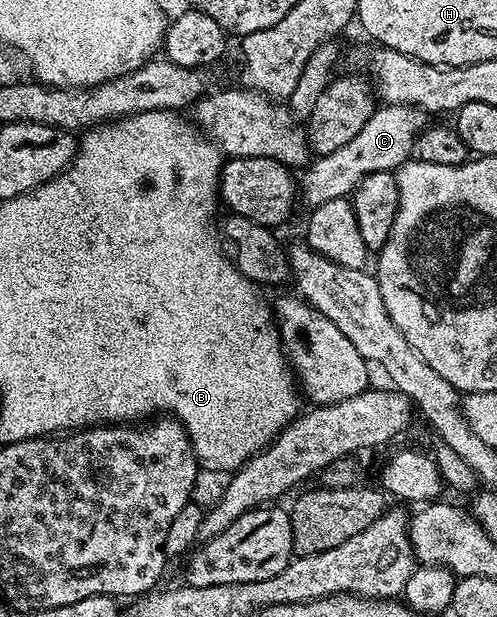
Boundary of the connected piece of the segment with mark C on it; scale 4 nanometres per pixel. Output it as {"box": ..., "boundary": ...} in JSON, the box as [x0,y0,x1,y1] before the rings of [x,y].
{"box":[299,105,427,207],"boundary":[[[382,105],[371,120],[359,128],[359,136],[347,140],[343,148],[335,148],[335,152],[312,159],[311,165],[304,171],[306,174],[299,178],[299,190],[304,201],[306,198],[310,207],[327,204],[327,200],[352,195],[357,185],[370,174],[393,172],[404,166],[414,157],[415,147],[427,126],[425,117],[426,111],[414,105]]]}

